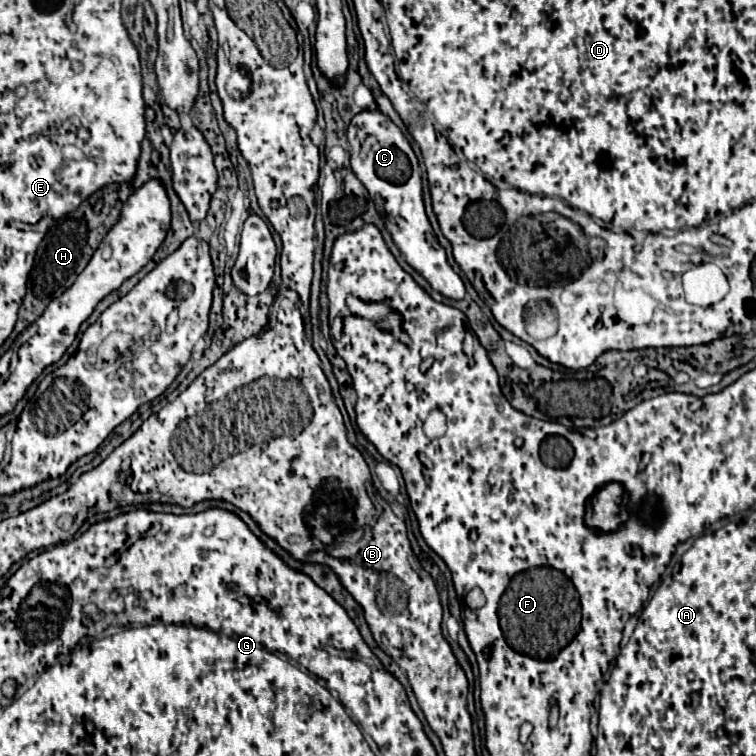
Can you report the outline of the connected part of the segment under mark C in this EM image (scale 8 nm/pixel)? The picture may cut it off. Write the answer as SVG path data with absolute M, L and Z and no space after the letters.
M365 109L351 119L347 127L347 139L351 153L351 169L365 185L369 195L375 199L375 203L381 205L383 197L383 211L387 215L385 227L391 233L399 251L405 255L405 261L415 271L419 271L429 281L429 285L441 295L449 299L463 299L466 294L464 282L447 263L445 249L439 245L425 215L421 171L407 137L387 115L383 115L381 111L373 113Z

